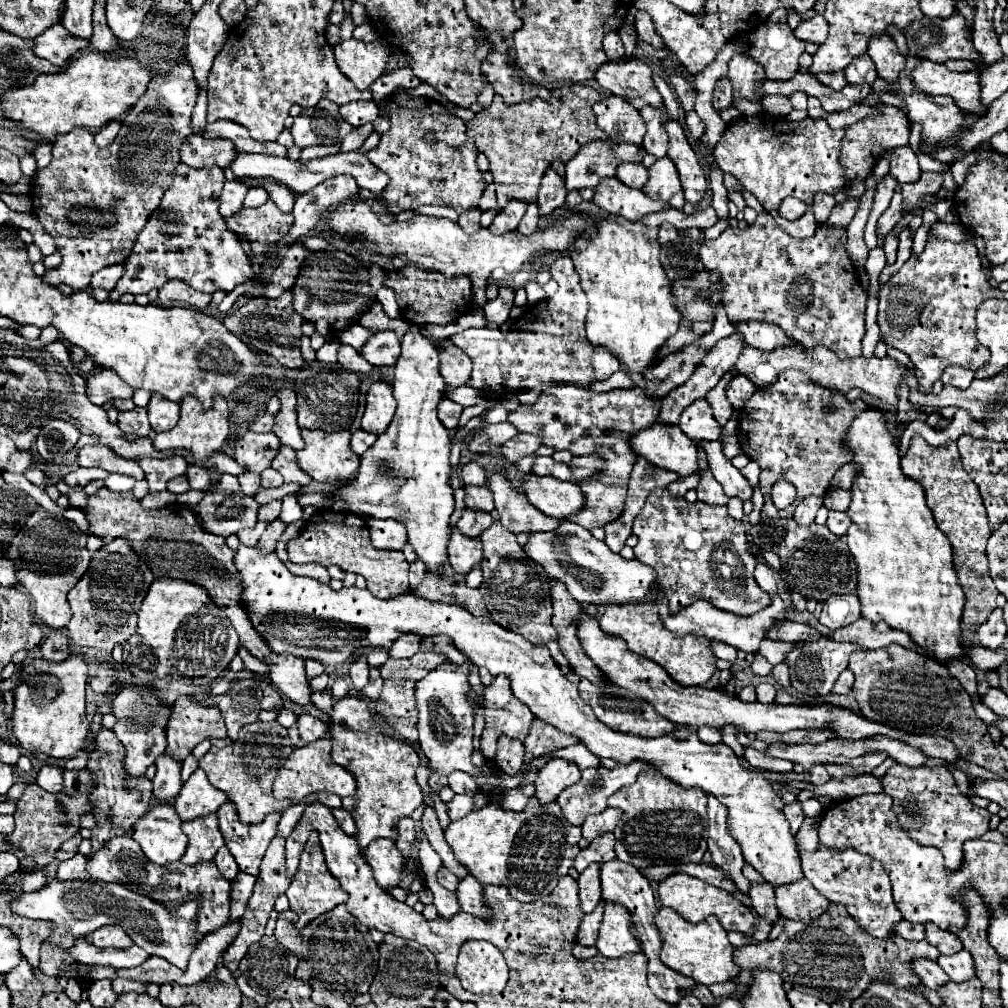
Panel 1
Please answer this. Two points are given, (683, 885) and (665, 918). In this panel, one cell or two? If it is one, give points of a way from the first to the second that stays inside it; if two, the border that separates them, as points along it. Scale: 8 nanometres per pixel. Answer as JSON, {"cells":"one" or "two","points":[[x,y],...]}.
{"cells":"two","points":[[662,905],[672,908],[681,918],[693,924],[698,924],[705,920],[705,918],[714,916],[727,931]]}

